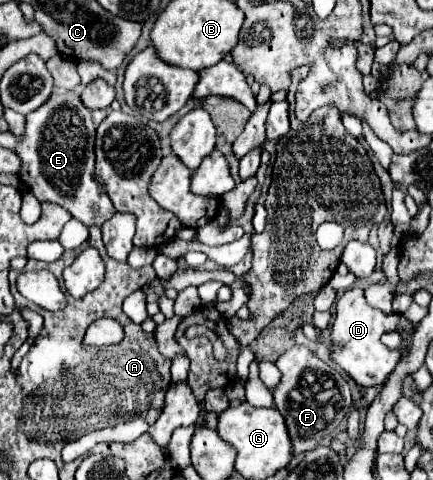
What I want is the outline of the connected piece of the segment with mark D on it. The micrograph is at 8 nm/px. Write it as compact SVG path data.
M351 287L335 301L335 321L331 325L331 359L359 385L381 387L391 371L397 367L399 353L383 347L379 337L387 331L395 331L399 315L385 315L379 309L367 305L361 287Z

